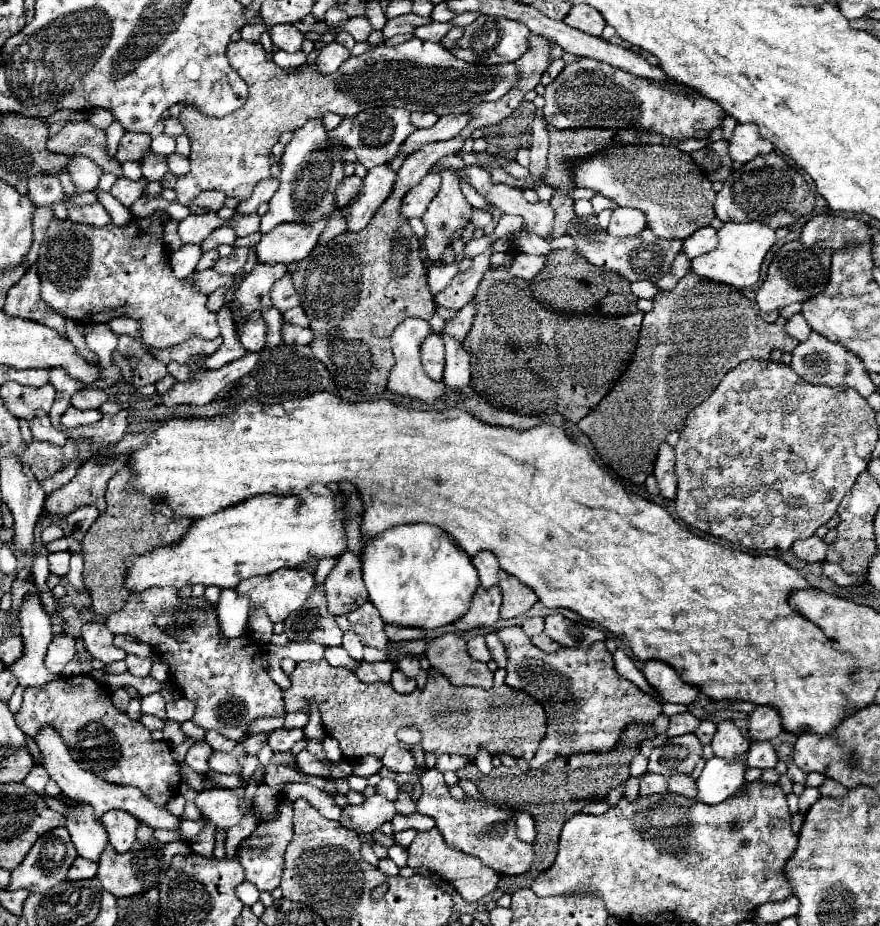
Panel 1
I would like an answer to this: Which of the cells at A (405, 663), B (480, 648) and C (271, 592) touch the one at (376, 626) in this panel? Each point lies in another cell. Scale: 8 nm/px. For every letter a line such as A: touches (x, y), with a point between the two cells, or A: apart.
A: apart
B: apart
C: apart

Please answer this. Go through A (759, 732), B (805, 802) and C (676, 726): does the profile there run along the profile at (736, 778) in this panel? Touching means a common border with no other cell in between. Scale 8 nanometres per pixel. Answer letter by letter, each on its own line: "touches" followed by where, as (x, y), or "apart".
A: apart
B: apart
C: apart

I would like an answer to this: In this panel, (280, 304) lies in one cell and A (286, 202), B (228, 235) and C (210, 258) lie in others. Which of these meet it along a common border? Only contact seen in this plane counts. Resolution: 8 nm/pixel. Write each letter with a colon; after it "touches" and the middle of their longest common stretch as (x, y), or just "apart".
A: apart
B: apart
C: apart

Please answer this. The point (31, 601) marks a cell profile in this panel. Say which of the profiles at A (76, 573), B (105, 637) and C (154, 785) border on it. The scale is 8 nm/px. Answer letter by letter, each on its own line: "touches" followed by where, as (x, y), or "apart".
A: apart
B: apart
C: touches (45, 684)

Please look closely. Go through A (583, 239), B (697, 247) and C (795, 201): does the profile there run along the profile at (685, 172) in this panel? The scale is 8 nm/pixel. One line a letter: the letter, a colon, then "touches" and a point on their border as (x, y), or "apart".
A: touches (663, 238)
B: touches (700, 228)
C: touches (715, 209)

